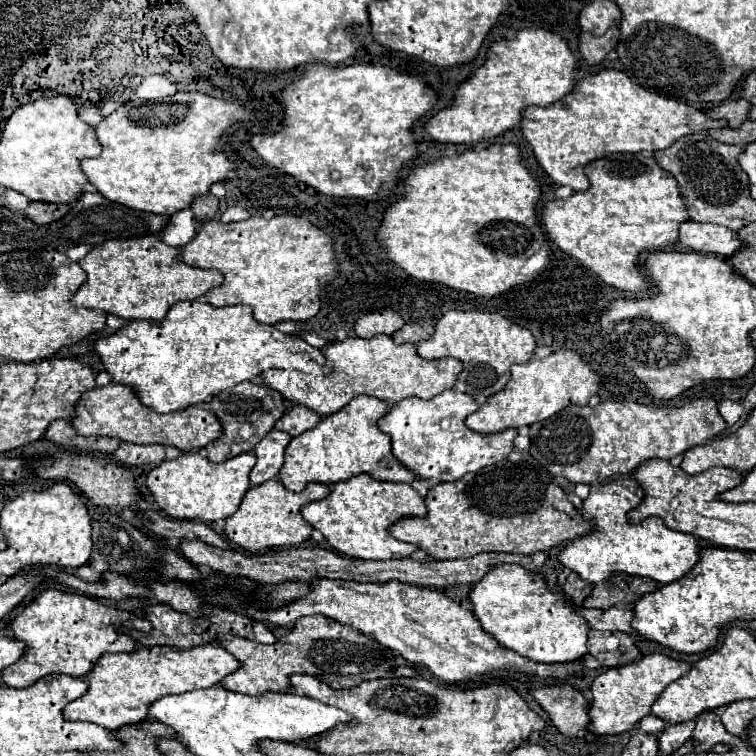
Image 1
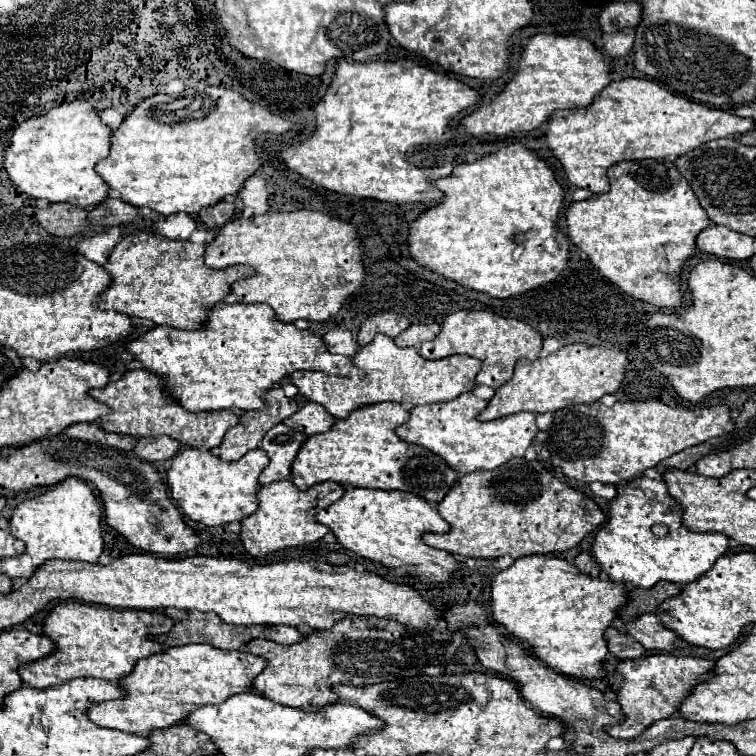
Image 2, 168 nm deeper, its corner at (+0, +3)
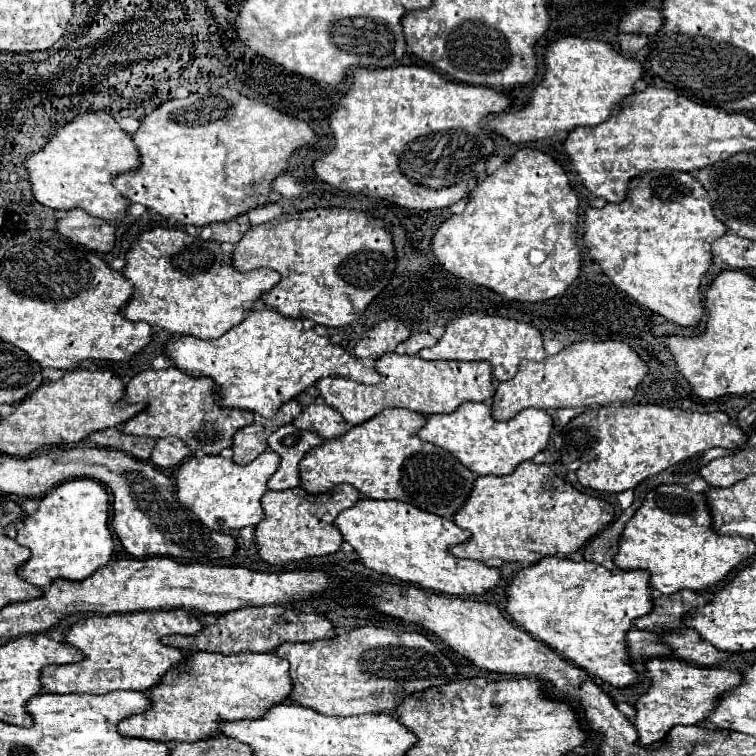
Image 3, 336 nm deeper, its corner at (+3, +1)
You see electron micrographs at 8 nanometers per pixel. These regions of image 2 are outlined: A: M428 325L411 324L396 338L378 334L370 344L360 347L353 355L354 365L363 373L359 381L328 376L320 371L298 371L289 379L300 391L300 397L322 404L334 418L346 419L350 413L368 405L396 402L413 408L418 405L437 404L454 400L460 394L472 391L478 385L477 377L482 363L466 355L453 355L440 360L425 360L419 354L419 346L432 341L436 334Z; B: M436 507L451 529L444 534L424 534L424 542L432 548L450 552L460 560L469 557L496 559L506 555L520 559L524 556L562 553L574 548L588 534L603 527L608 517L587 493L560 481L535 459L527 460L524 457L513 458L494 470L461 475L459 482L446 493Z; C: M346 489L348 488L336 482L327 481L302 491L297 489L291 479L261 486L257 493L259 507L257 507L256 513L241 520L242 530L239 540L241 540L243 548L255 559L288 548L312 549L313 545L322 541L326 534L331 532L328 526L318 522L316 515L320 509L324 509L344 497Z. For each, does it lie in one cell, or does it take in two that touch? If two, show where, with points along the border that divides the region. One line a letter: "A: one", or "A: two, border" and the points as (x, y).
A: two, border (393, 338), (401, 347), (412, 346), (418, 349)
B: one
C: one

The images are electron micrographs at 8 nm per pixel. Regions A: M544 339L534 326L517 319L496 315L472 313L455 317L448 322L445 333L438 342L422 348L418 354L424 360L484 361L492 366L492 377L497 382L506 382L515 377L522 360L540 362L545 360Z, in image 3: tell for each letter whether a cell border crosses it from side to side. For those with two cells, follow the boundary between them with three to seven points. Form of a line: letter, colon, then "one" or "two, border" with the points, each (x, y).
A: one

